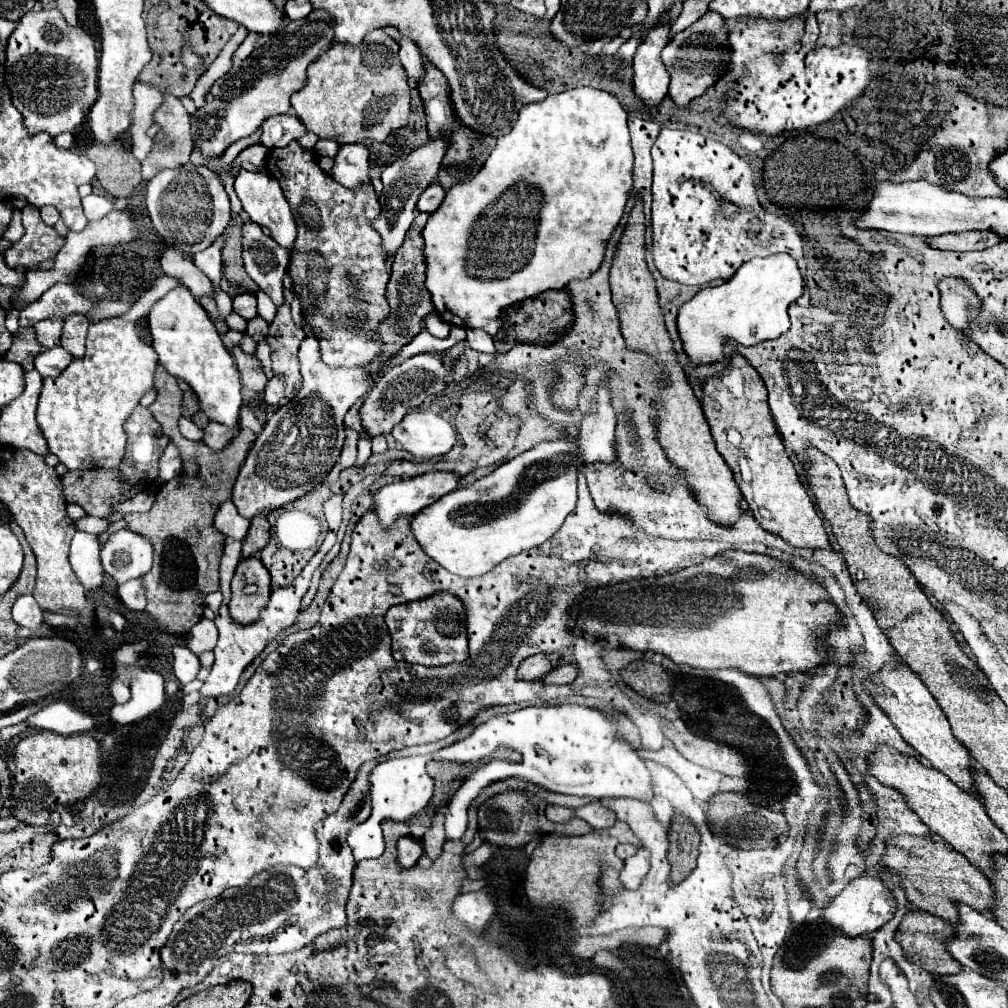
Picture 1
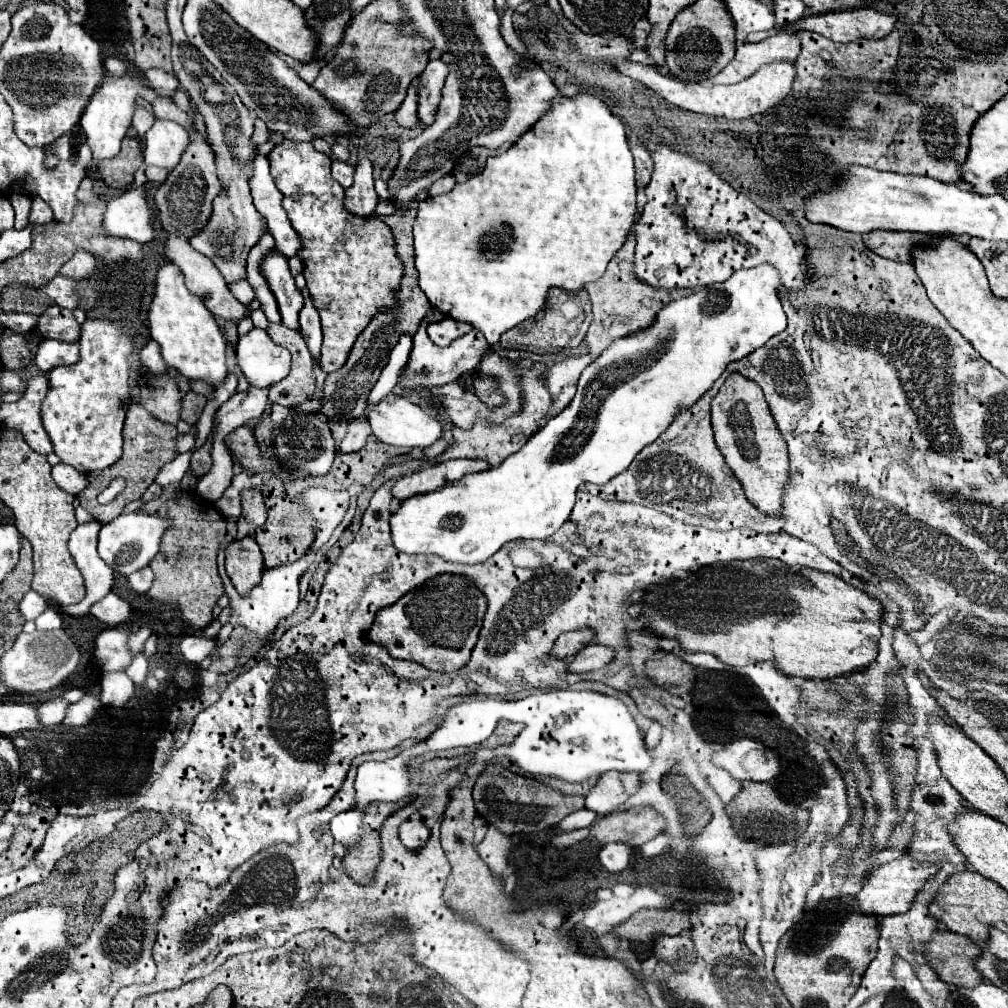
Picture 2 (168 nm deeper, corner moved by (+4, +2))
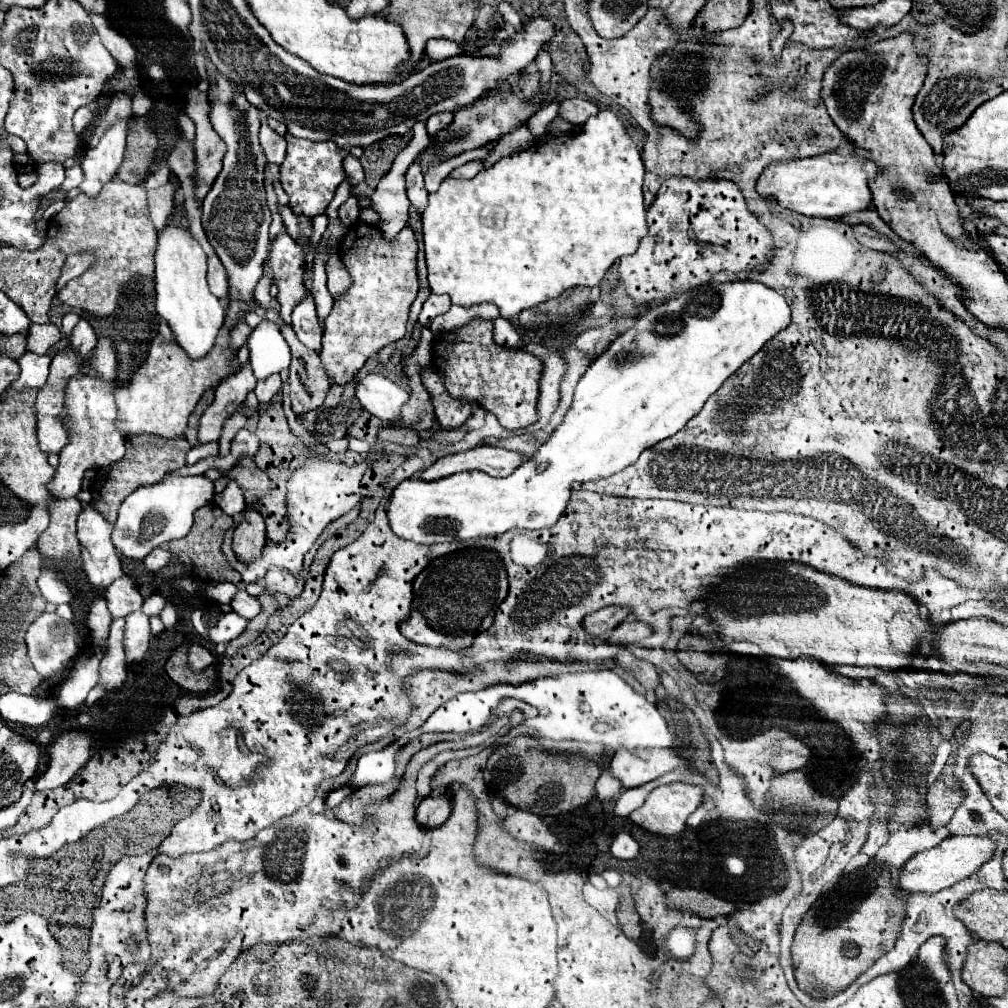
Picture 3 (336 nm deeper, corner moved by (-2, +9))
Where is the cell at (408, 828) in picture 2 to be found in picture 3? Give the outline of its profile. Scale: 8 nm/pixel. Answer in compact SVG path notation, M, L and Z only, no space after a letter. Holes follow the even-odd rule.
M445 795L427 797L419 803L417 813L415 813L415 821L421 827L433 829L433 827L443 825L447 821L449 813L451 813L451 799L447 799Z

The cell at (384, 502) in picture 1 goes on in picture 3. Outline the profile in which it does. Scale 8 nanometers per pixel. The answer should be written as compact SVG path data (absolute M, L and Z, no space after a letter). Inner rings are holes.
M479 445L469 451L445 455L443 459L435 461L431 467L421 471L419 479L421 481L437 481L437 479L449 477L453 473L471 471L471 469L485 471L493 477L503 477L503 475L511 475L511 471L523 459L525 459L523 455L507 451L507 449L499 449L493 445Z

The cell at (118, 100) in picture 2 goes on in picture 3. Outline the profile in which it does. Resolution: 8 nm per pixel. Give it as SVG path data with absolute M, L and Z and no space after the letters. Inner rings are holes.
M117 119L111 127L103 131L99 145L95 149L86 151L81 160L85 181L79 185L83 193L97 195L103 183L113 179L113 175L117 173L123 161L127 127L129 127L129 119Z

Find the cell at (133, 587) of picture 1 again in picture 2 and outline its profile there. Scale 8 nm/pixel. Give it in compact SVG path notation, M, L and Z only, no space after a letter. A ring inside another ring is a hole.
M145 566L145 568L141 568L141 570L137 570L135 574L129 576L129 586L131 586L137 594L145 594L145 592L151 588L153 578L155 578L153 570L151 570L149 566Z

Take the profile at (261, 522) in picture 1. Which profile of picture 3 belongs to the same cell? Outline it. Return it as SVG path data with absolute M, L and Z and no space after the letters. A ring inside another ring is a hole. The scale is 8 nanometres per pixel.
M241 459L241 463L231 469L231 479L235 479L243 489L247 507L255 507L255 503L271 491L269 477L255 465L253 459Z

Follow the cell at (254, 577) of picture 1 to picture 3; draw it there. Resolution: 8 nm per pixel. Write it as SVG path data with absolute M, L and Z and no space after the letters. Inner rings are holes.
M255 509L243 511L243 515L245 519L237 525L233 533L233 553L241 563L247 565L261 557L261 551L267 545L267 535L263 517Z

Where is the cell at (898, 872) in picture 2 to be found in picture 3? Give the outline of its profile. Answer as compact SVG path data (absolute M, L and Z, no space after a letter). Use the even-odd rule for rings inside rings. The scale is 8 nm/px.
M947 837L939 845L917 853L911 857L903 869L899 871L899 889L905 893L937 893L959 879L965 879L967 875L975 873L995 851L995 843L989 839L979 839L979 837Z

